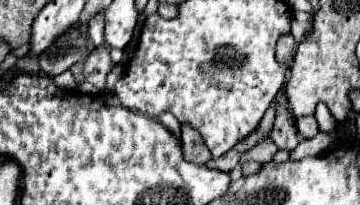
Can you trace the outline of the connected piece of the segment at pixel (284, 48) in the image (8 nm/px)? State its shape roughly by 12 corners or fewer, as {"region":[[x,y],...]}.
{"region":[[283,36],[277,44],[277,58],[291,66],[295,46],[293,36]]}

